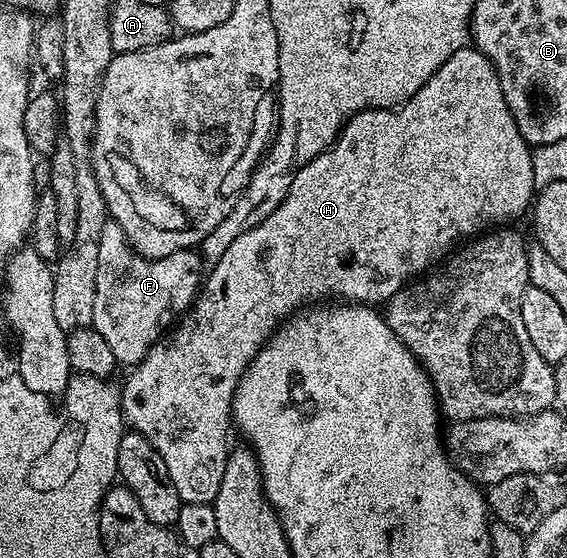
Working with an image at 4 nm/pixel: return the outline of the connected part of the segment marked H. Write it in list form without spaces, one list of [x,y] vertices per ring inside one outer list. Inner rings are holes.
[[[472,45],[458,49],[458,53],[454,53],[450,61],[446,61],[446,65],[442,65],[442,69],[438,69],[438,73],[434,73],[434,77],[430,77],[430,81],[426,81],[426,85],[422,85],[422,89],[418,89],[418,93],[414,93],[414,97],[410,97],[401,107],[359,111],[350,116],[344,128],[340,130],[338,138],[322,154],[314,157],[314,161],[302,165],[302,169],[296,171],[294,181],[290,181],[290,193],[286,193],[282,205],[278,205],[278,209],[274,209],[274,213],[270,213],[270,217],[266,217],[262,225],[246,229],[246,233],[235,239],[230,249],[226,249],[226,253],[222,253],[222,257],[218,257],[218,261],[211,264],[209,271],[212,272],[209,275],[207,272],[196,302],[180,316],[175,326],[163,336],[162,341],[149,349],[147,357],[129,370],[132,372],[129,373],[128,380],[120,387],[120,408],[125,424],[142,437],[146,437],[146,441],[150,441],[154,449],[158,449],[162,461],[166,461],[166,469],[170,469],[170,477],[174,477],[176,487],[192,487],[191,502],[212,504],[222,485],[222,473],[226,473],[226,461],[230,450],[228,427],[230,431],[232,398],[249,361],[268,342],[269,335],[288,316],[296,314],[305,305],[313,301],[331,300],[328,299],[331,295],[336,301],[361,305],[387,304],[394,293],[404,288],[405,283],[427,272],[433,265],[439,264],[461,241],[479,236],[497,225],[507,224],[504,223],[507,219],[518,218],[524,210],[525,214],[533,206],[534,196],[538,191],[534,181],[532,153],[533,148],[529,147],[522,133],[518,133],[518,125],[514,125],[514,117],[506,105],[506,97],[502,97],[502,85],[494,65]]]

